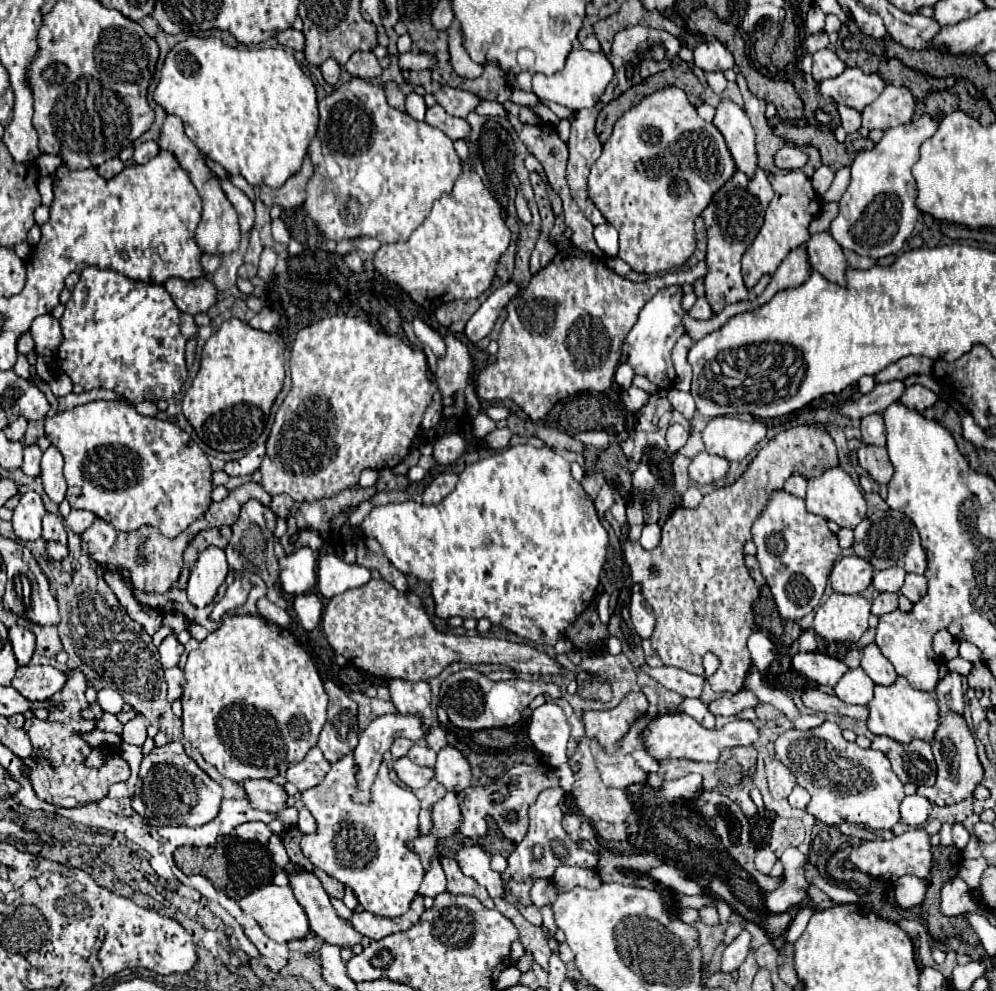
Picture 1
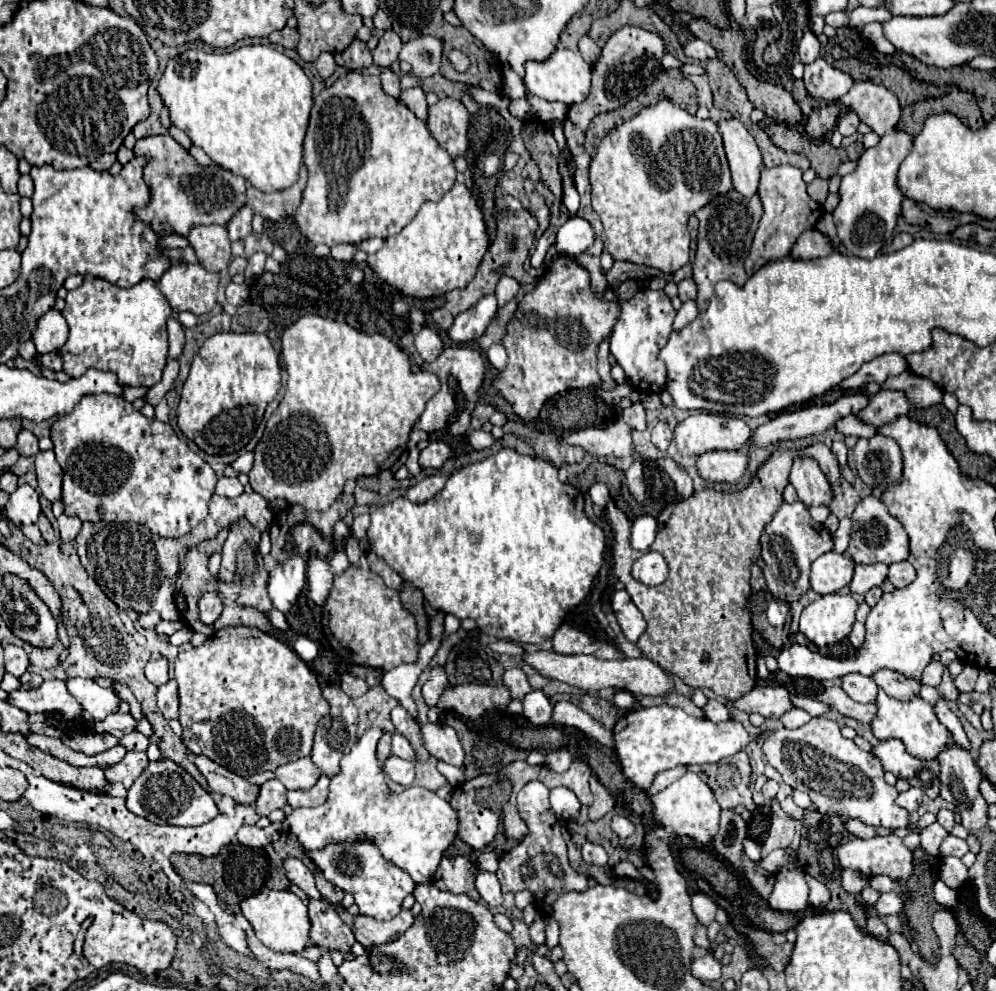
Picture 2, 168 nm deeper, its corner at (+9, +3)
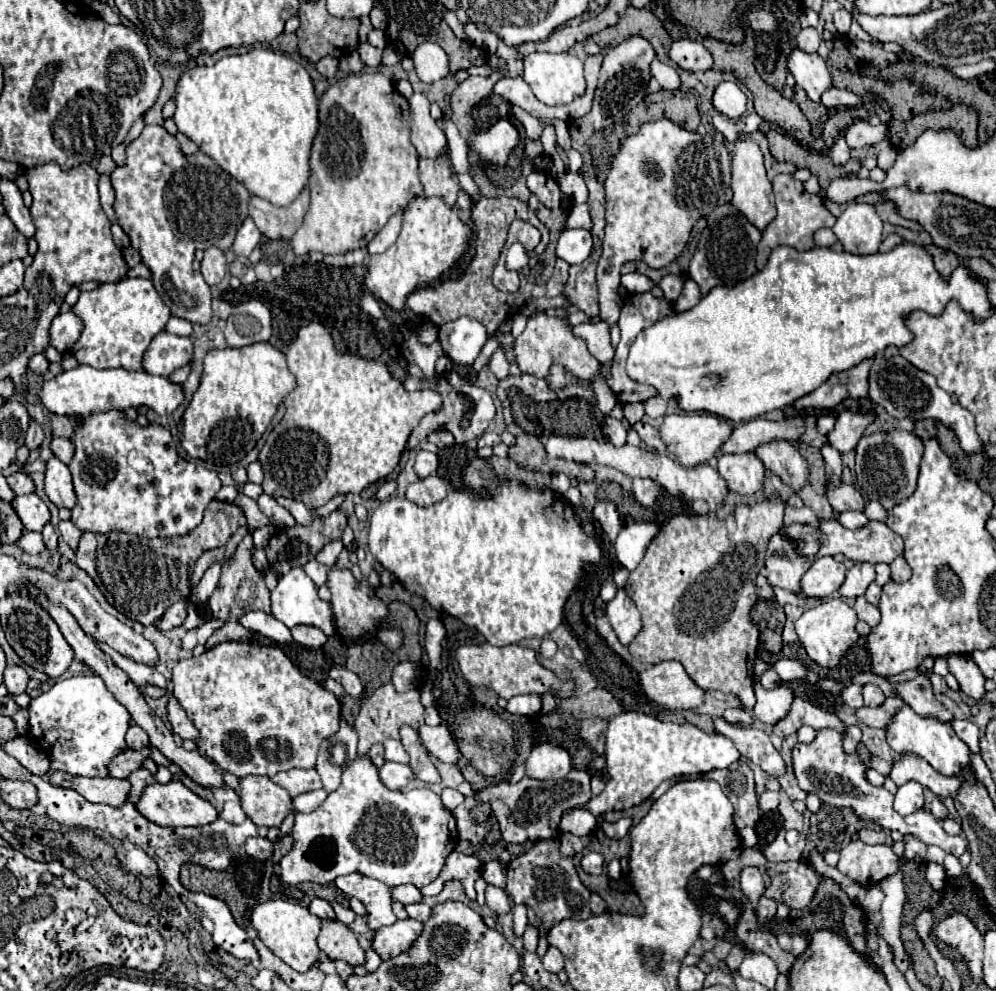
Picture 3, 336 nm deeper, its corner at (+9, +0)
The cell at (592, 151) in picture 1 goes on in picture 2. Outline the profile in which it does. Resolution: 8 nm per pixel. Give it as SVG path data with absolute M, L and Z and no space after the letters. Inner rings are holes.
M624 26L620 28L618 32L614 32L606 46L602 48L602 54L598 58L598 62L594 64L594 74L592 74L592 88L590 88L590 94L586 96L584 102L580 104L574 104L568 108L568 114L566 114L566 120L562 122L564 126L564 136L566 136L566 142L568 142L568 148L570 152L574 154L574 162L576 162L576 190L582 198L582 204L580 204L580 216L584 216L592 228L596 230L596 242L586 250L582 252L576 262L586 268L590 272L590 286L592 286L592 292L600 298L604 294L604 290L608 288L606 284L606 276L602 274L602 268L600 268L600 254L602 254L602 246L604 246L604 228L602 228L602 222L598 218L598 214L592 210L592 204L590 204L590 182L588 182L588 170L590 170L590 156L588 152L584 150L584 132L590 124L590 120L602 112L610 112L614 108L620 108L624 106L626 102L630 102L632 98L636 98L640 92L644 92L652 82L654 78L658 76L660 72L660 62L662 62L662 56L664 56L664 42L658 34L654 32L648 32L644 28L638 28L638 26Z

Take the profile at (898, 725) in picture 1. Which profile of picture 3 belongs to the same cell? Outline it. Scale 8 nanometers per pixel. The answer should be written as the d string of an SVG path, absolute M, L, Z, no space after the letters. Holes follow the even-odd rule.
M908 705L900 707L900 711L896 711L896 715L890 719L886 727L886 739L894 751L908 751L920 755L942 775L960 775L962 767L970 763L968 745L954 733L948 723L940 723L936 717L920 717Z

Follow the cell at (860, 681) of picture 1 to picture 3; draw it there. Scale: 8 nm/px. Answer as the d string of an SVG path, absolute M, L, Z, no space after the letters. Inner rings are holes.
M864 685L862 687L862 697L864 697L864 705L868 705L868 707L878 707L886 699L884 693L876 685Z

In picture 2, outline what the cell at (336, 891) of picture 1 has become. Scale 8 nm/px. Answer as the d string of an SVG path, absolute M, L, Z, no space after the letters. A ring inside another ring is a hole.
M302 858L302 860L304 860L304 864L310 868L310 872L314 874L314 878L316 878L316 888L320 890L322 898L324 898L326 902L330 902L330 904L340 904L342 898L344 898L344 892L342 892L340 888L336 888L334 884L330 884L330 882L324 878L324 874L320 872L320 868L318 868L310 858Z

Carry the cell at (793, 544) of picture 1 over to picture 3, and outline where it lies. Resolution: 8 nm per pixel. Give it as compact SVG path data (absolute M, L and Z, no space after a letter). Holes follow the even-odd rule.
M792 523L788 525L786 531L780 531L772 535L766 551L766 579L770 585L782 587L790 593L800 593L800 579L802 575L810 569L810 565L816 559L816 553L820 549L820 535L814 527L802 525L802 523Z

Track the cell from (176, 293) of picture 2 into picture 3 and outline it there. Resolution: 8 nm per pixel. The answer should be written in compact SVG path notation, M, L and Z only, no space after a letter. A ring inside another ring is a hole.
M146 125L136 141L126 147L126 159L122 167L112 173L116 189L114 211L118 223L130 235L132 247L142 255L142 261L152 269L152 281L162 301L170 307L172 315L188 319L190 323L208 323L212 319L212 293L200 271L192 269L194 251L204 247L198 239L210 241L234 241L238 225L248 217L248 189L238 183L230 173L218 167L208 155L198 151L196 155L184 155L180 143L162 125Z

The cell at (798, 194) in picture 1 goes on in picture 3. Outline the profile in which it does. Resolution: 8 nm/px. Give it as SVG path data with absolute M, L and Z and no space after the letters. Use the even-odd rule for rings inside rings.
M780 173L772 179L772 187L774 187L774 197L776 197L776 217L774 221L764 229L762 239L756 247L756 269L762 269L770 251L780 247L780 245L788 245L794 247L798 251L808 251L814 247L814 231L820 227L832 227L836 223L836 217L822 205L822 197L820 195L810 195L804 189L804 183L794 179L790 173Z

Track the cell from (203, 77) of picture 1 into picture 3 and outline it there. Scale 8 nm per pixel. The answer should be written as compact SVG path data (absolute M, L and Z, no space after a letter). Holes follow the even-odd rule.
M254 48L244 55L222 57L214 65L194 65L180 73L174 103L176 113L172 119L178 131L240 181L250 195L258 195L274 205L288 205L306 185L310 147L318 131L318 99L308 71L294 59L270 49Z

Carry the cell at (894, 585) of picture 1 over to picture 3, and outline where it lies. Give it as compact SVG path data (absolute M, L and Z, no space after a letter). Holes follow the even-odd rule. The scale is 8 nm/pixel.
M856 563L854 567L850 567L846 581L842 583L842 587L838 589L838 593L846 599L846 597L860 597L866 593L868 585L876 579L876 571L874 565L870 563Z

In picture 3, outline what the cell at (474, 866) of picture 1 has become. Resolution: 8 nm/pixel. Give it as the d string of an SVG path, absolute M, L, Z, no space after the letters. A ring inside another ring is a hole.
M488 885L488 887L486 887L486 905L488 905L494 913L498 913L498 915L510 911L510 899L508 899L508 895L504 893L504 889L494 887L494 885Z

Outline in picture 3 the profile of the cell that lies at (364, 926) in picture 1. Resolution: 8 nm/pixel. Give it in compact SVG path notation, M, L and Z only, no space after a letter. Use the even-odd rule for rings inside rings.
M404 919L396 921L394 925L380 927L380 931L374 933L372 937L372 949L380 955L380 959L390 959L406 951L414 939L420 935L422 923L416 919Z

